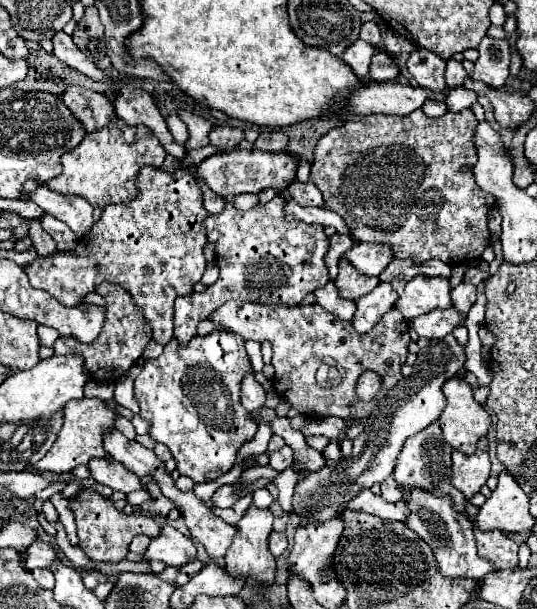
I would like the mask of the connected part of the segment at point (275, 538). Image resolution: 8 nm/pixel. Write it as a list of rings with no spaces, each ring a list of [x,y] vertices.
[[[272,531],[270,533],[270,553],[274,557],[280,557],[284,551],[286,551],[286,535],[284,533],[278,533],[278,531]]]

